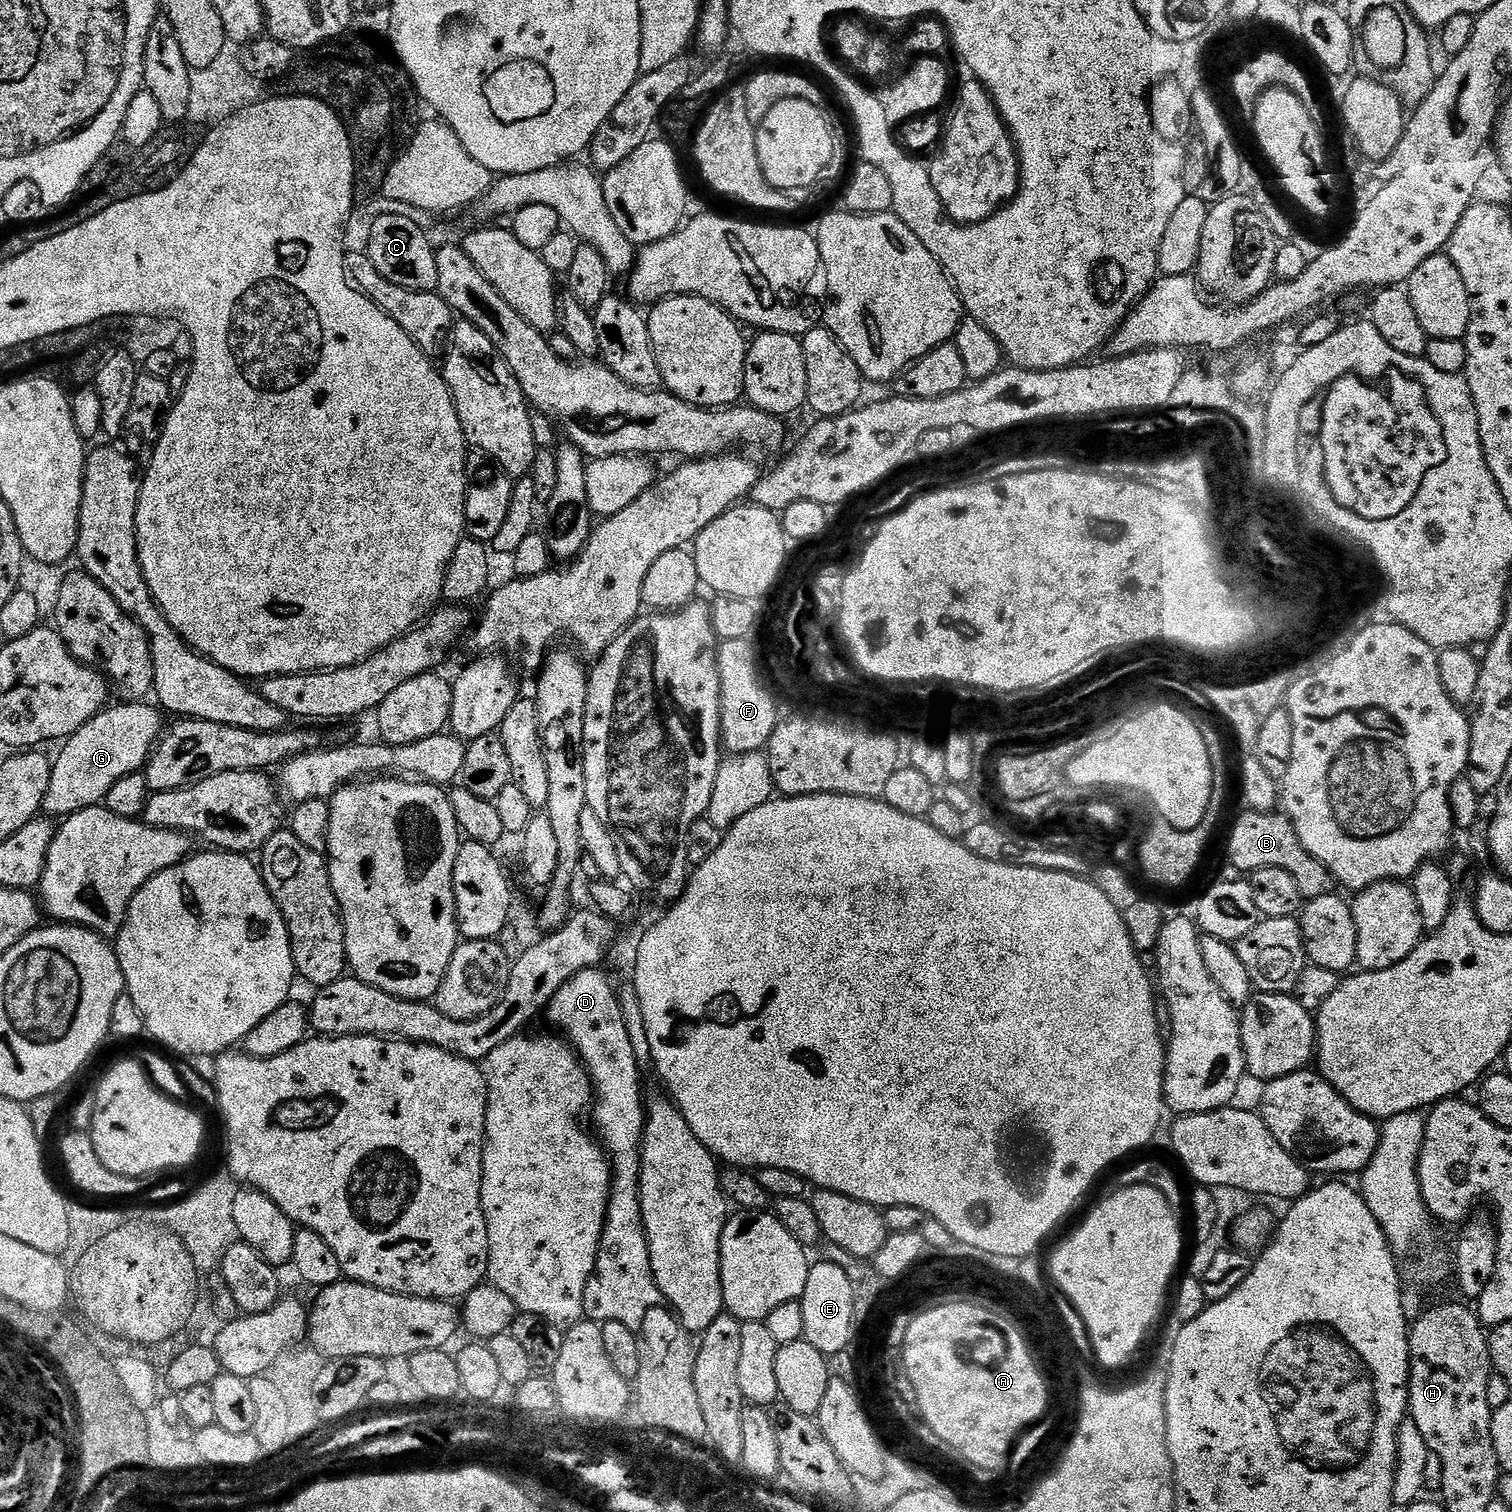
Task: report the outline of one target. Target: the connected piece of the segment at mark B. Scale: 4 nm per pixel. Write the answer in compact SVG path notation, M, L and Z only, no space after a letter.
M1279 811L1241 812L1228 836L1228 860L1240 871L1237 873L1251 874L1266 866L1278 866L1278 870L1286 870L1286 874L1291 874L1294 882L1298 882L1298 890L1305 901L1331 896L1337 891L1334 874L1330 874L1330 870L1326 870L1326 866L1322 866L1322 862L1309 854L1302 842L1298 842L1298 834L1287 816Z

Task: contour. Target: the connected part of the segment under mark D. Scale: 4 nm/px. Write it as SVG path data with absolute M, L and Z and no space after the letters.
M591 967L574 974L548 1002L546 1015L560 1024L559 1031L572 1045L592 1082L594 1103L590 1116L596 1127L594 1136L612 1166L612 1192L604 1214L596 1265L590 1282L586 1282L584 1316L600 1324L622 1322L622 1326L638 1330L644 1325L646 1310L657 1307L662 1300L650 1266L640 1209L640 1142L644 1139L646 1100L640 1097L642 1066L634 1058L634 1046L630 1046L630 1034L626 1034L620 997L602 971Z

